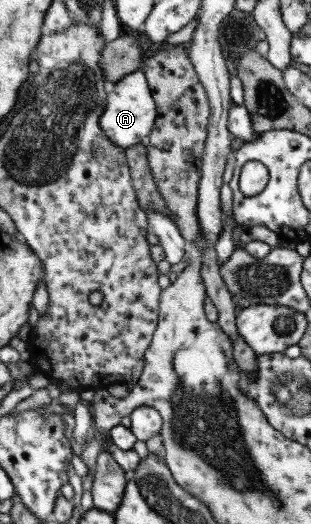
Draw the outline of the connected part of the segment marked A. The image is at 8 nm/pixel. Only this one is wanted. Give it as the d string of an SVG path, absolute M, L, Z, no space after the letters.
M137 69L108 86L103 113L99 116L99 127L113 145L126 149L145 140L151 133L155 116L156 107L149 86L142 70Z

